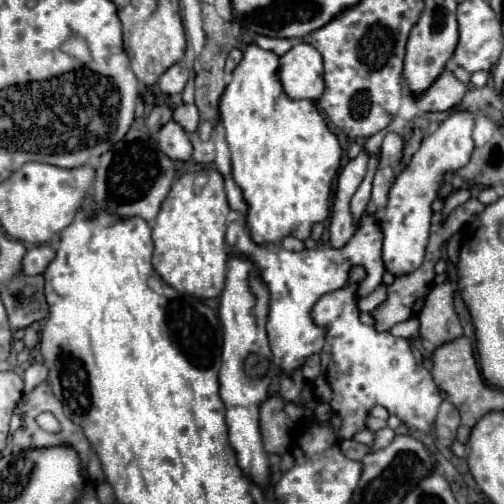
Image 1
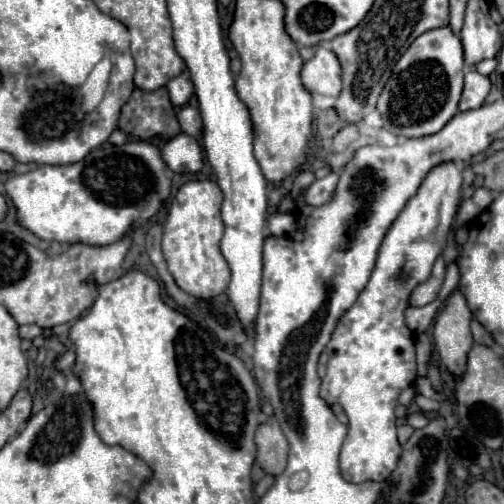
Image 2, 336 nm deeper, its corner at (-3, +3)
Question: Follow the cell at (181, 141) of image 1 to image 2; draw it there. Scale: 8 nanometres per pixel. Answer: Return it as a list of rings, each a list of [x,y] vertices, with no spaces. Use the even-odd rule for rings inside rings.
[[[180,132],[162,148],[162,160],[172,172],[198,172],[202,168],[202,148],[196,138]]]

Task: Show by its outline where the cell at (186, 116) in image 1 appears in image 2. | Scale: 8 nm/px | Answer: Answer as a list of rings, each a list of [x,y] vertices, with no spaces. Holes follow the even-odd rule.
[[[182,106],[178,110],[178,122],[180,122],[180,128],[184,134],[190,134],[190,136],[198,136],[202,132],[202,118],[200,118],[200,112],[198,108],[192,108],[192,106]]]

